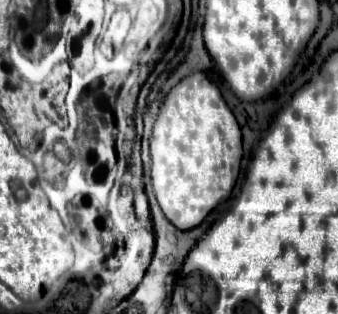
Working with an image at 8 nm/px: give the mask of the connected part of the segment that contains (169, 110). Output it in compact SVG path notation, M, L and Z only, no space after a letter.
M205 73L185 77L169 91L149 143L153 189L163 213L181 231L201 225L205 217L231 195L243 157L239 123Z

